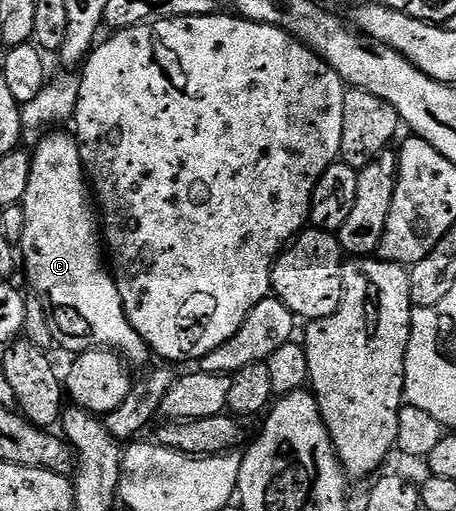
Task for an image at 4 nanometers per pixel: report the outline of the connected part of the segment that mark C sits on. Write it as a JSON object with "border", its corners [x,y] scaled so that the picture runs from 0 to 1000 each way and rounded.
{"border":[[[114,256],[88,276],[70,305],[66,358],[50,389],[55,450],[39,477],[48,497],[48,534],[70,556],[68,571],[90,583],[110,607],[110,626],[118,638],[118,659],[158,695],[173,695],[191,683],[235,679],[263,693],[283,716],[327,712],[329,685],[311,656],[294,648],[272,607],[268,577],[259,577],[254,544],[232,517],[232,487],[224,477],[224,448],[215,438],[215,417],[197,391],[197,362],[189,352],[184,321],[175,309],[175,284],[156,258]]]}

